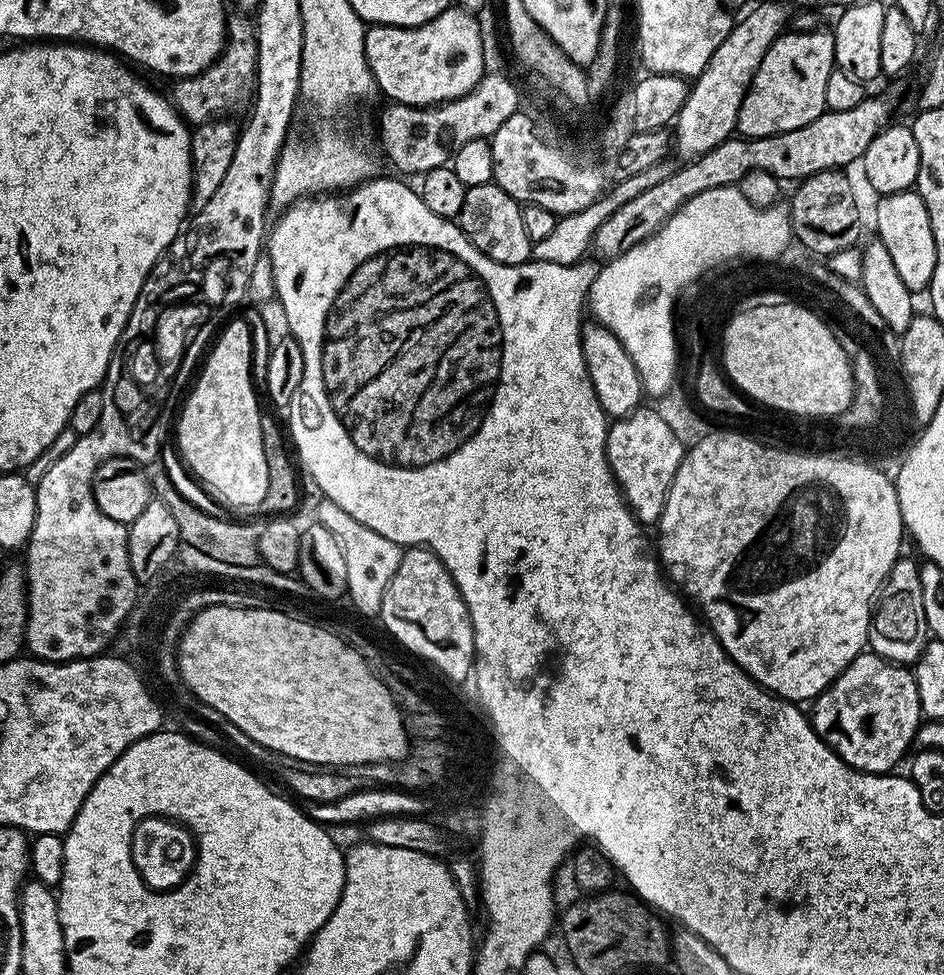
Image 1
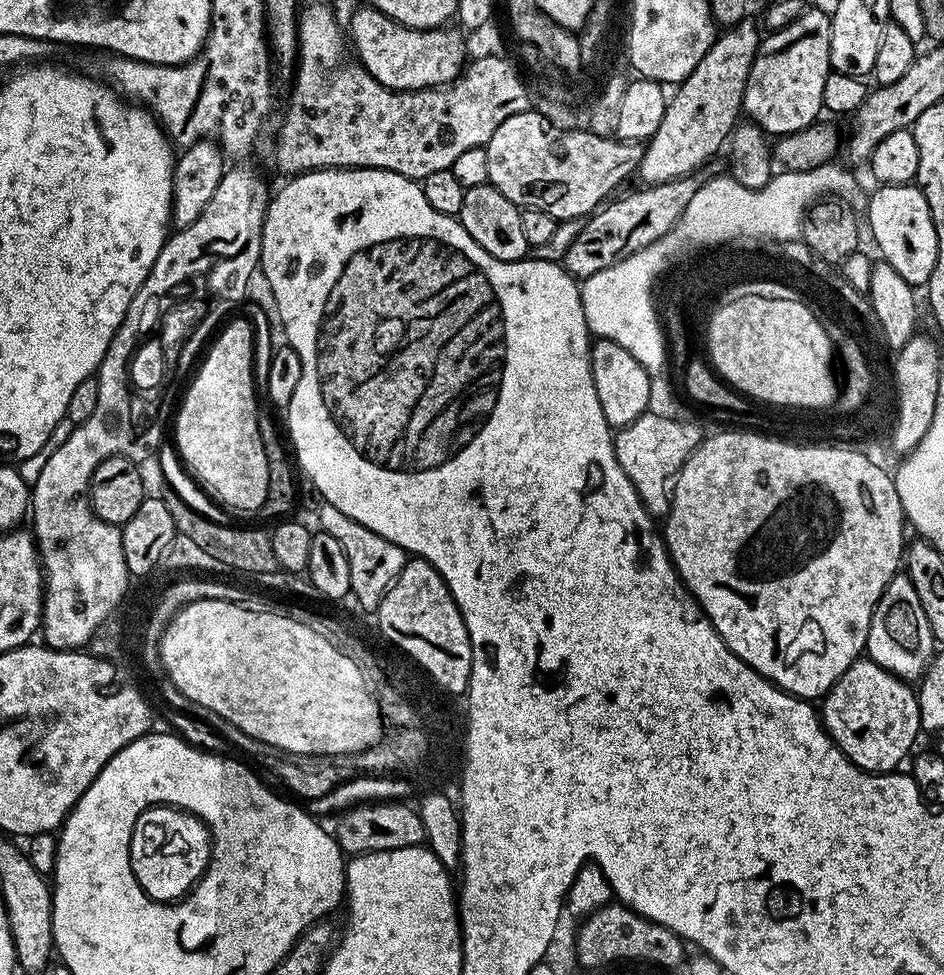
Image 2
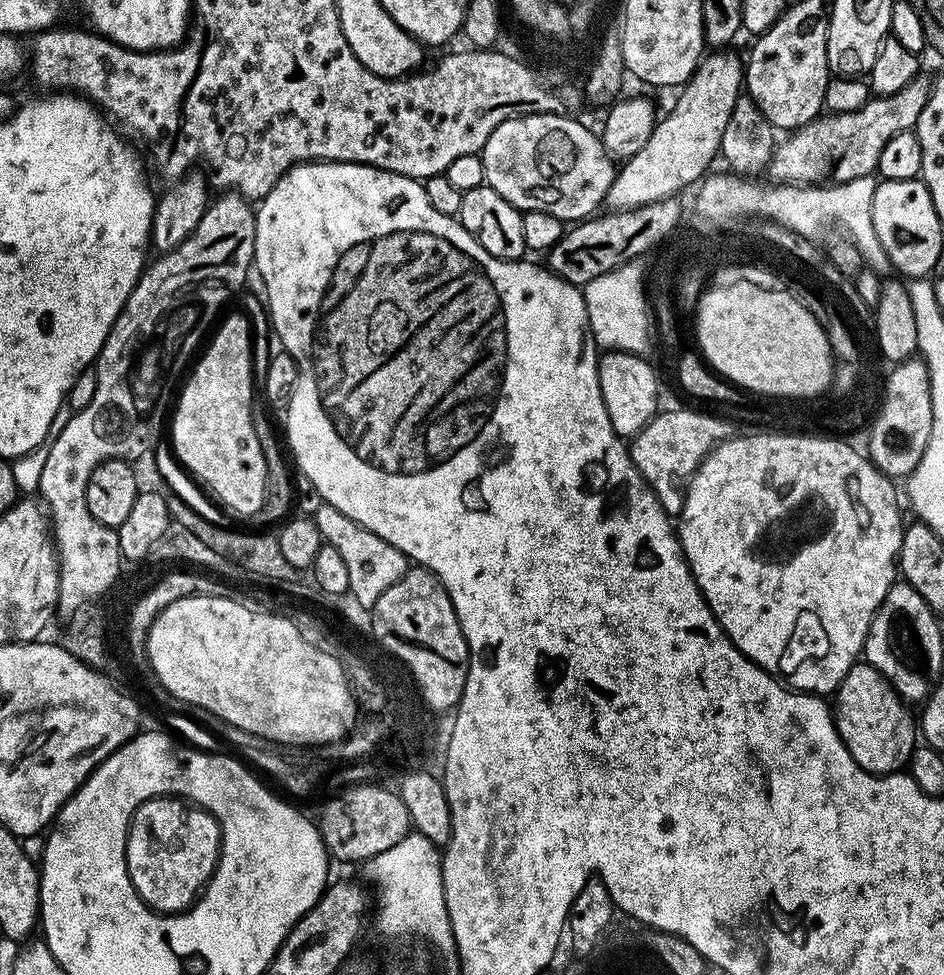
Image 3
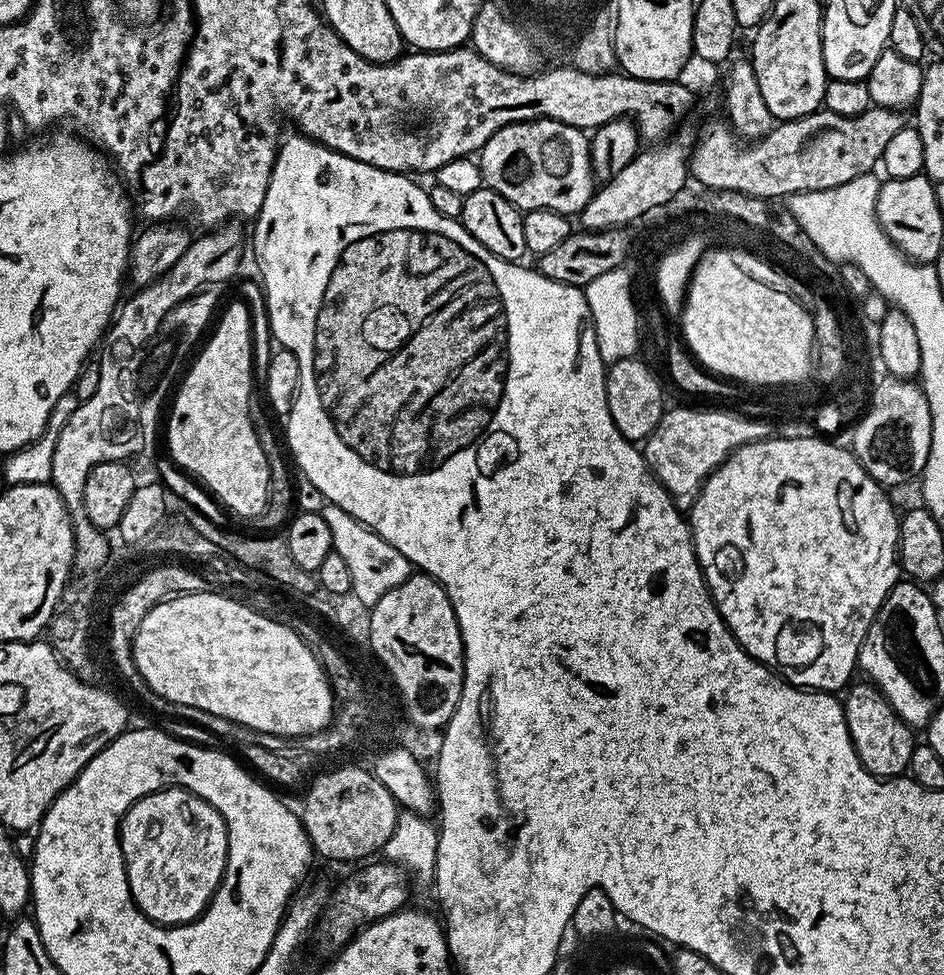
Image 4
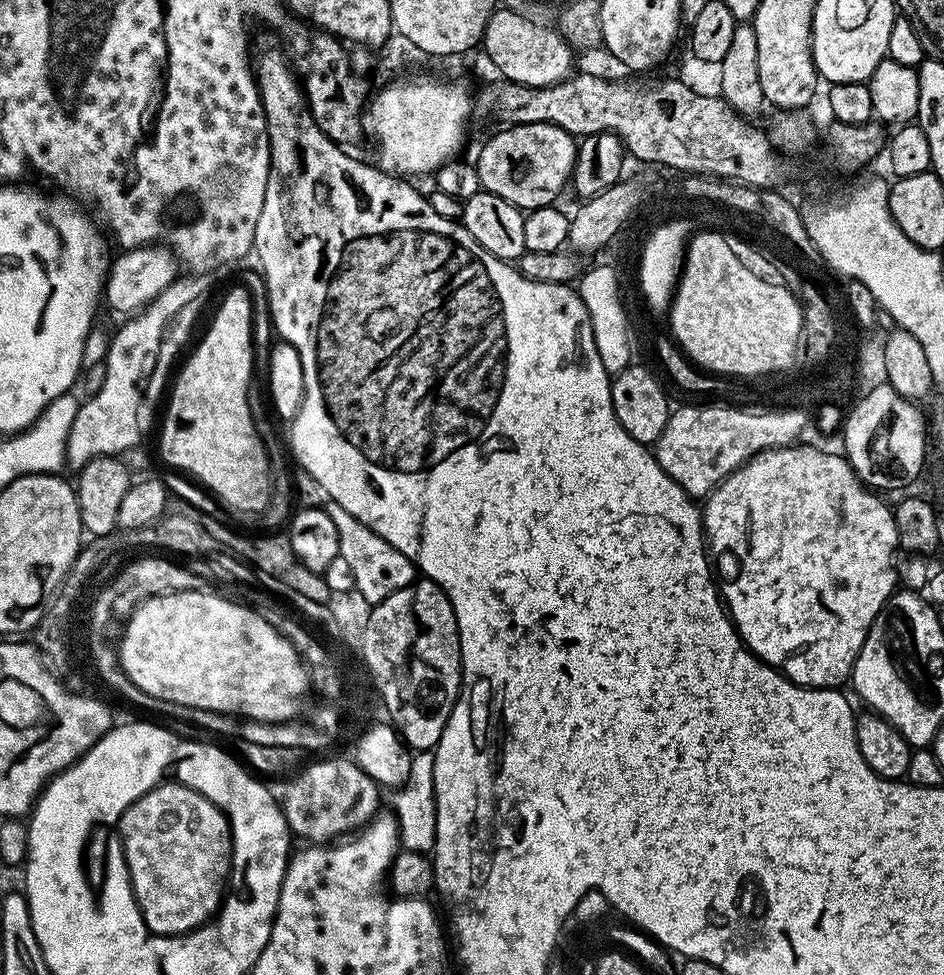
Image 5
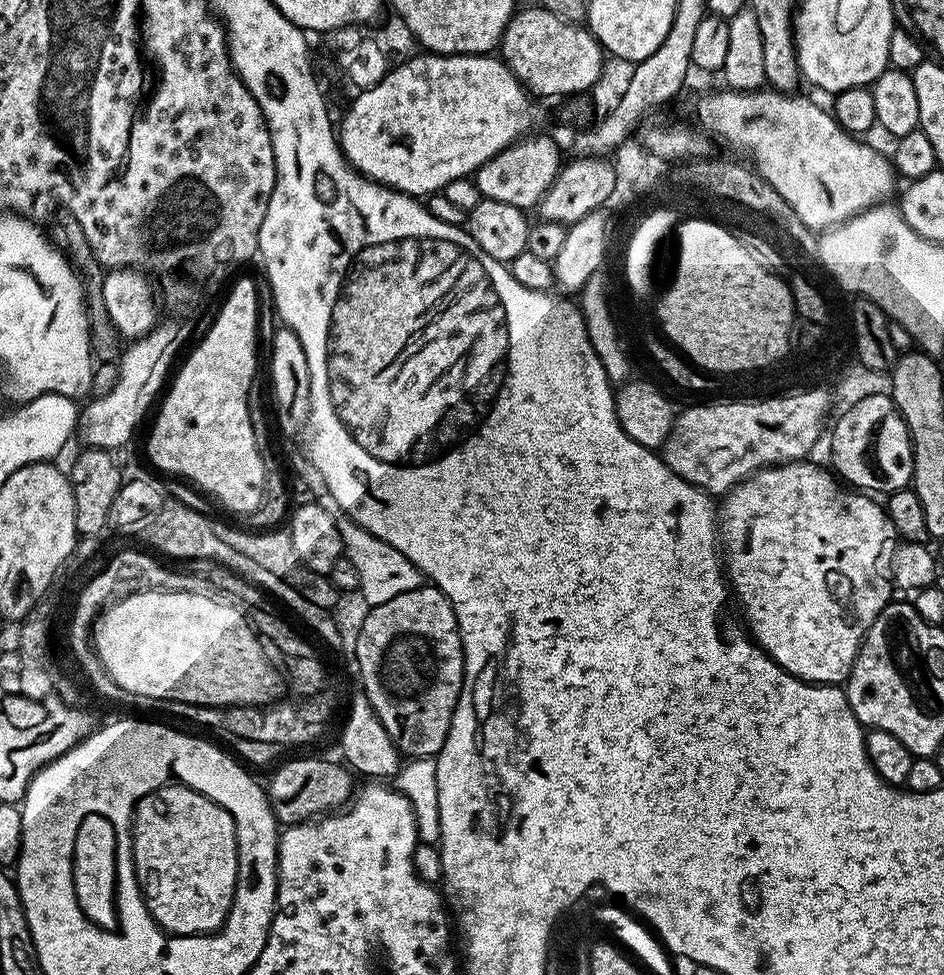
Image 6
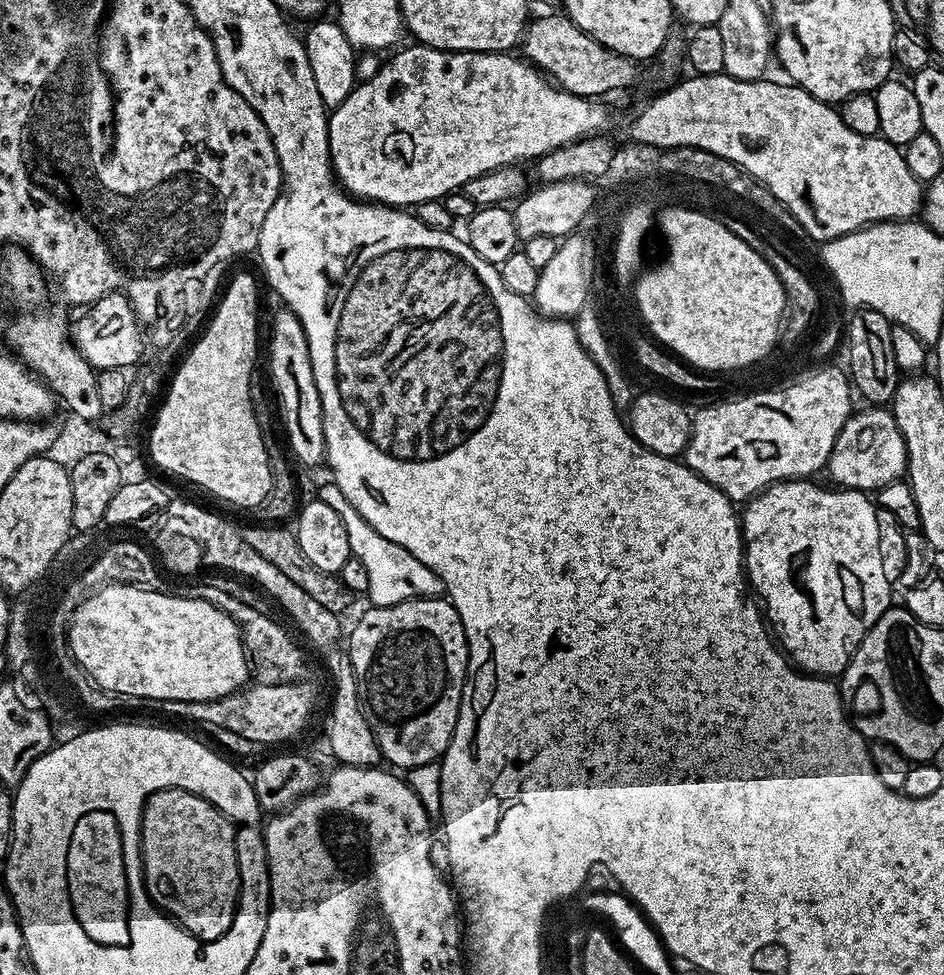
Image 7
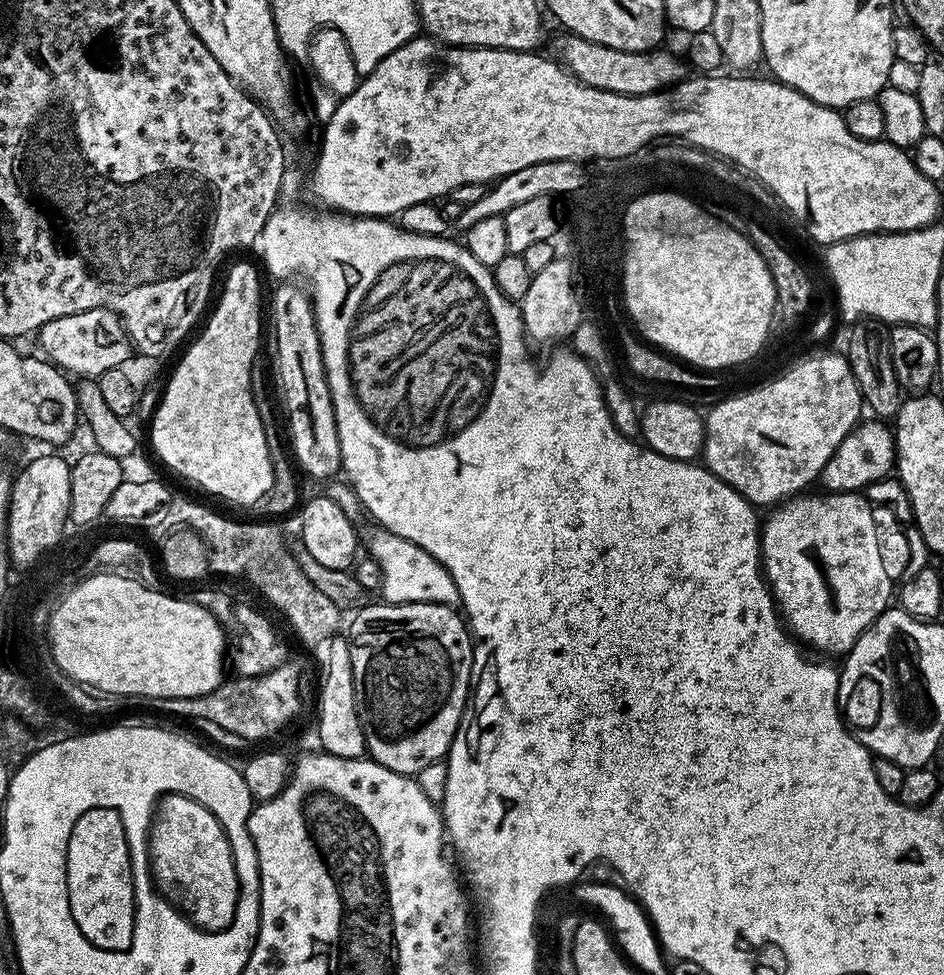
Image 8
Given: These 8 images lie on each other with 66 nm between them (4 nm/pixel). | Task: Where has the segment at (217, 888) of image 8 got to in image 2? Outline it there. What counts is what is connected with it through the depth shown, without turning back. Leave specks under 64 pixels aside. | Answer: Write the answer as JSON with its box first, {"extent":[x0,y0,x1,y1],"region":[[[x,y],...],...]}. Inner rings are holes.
{"extent":[130,805,211,903],"region":[[[168,805],[143,811],[132,827],[130,842],[131,872],[143,892],[154,901],[173,903],[191,891],[208,867],[211,836],[194,815]]]}

